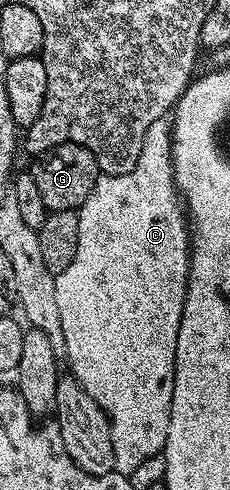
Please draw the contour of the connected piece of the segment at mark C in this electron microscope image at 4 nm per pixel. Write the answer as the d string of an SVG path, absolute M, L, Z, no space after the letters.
M169 117L155 120L148 132L144 132L144 144L140 148L140 160L136 160L136 168L132 172L124 172L124 176L112 176L102 174L97 184L92 188L88 200L76 211L78 217L78 242L73 243L75 255L72 256L72 264L65 266L55 277L57 310L60 311L60 328L64 332L64 344L66 345L65 359L70 362L73 371L73 379L81 386L85 395L95 398L99 406L106 402L106 386L114 386L114 396L126 396L128 386L142 386L144 392L150 392L154 388L174 386L174 365L176 364L176 344L180 332L180 320L184 312L184 300L186 299L186 285L190 279L190 244L191 231L188 229L188 215L184 209L183 199L178 192L178 186L174 182L174 165L172 164L172 122Z

